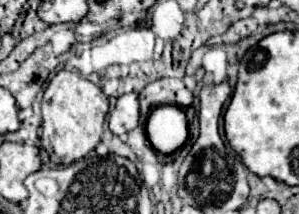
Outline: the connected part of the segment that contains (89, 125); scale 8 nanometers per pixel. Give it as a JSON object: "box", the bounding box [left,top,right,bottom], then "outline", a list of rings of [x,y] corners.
{"box":[41,70,109,166],"outline":[[[61,70],[49,82],[41,100],[41,144],[57,166],[69,166],[85,158],[101,140],[105,116],[109,112],[109,100],[99,86],[89,82],[77,72]]]}

